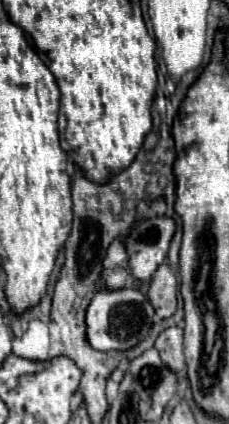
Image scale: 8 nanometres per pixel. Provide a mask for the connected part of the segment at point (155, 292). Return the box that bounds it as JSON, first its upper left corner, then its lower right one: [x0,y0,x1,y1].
[149,265,177,319]

